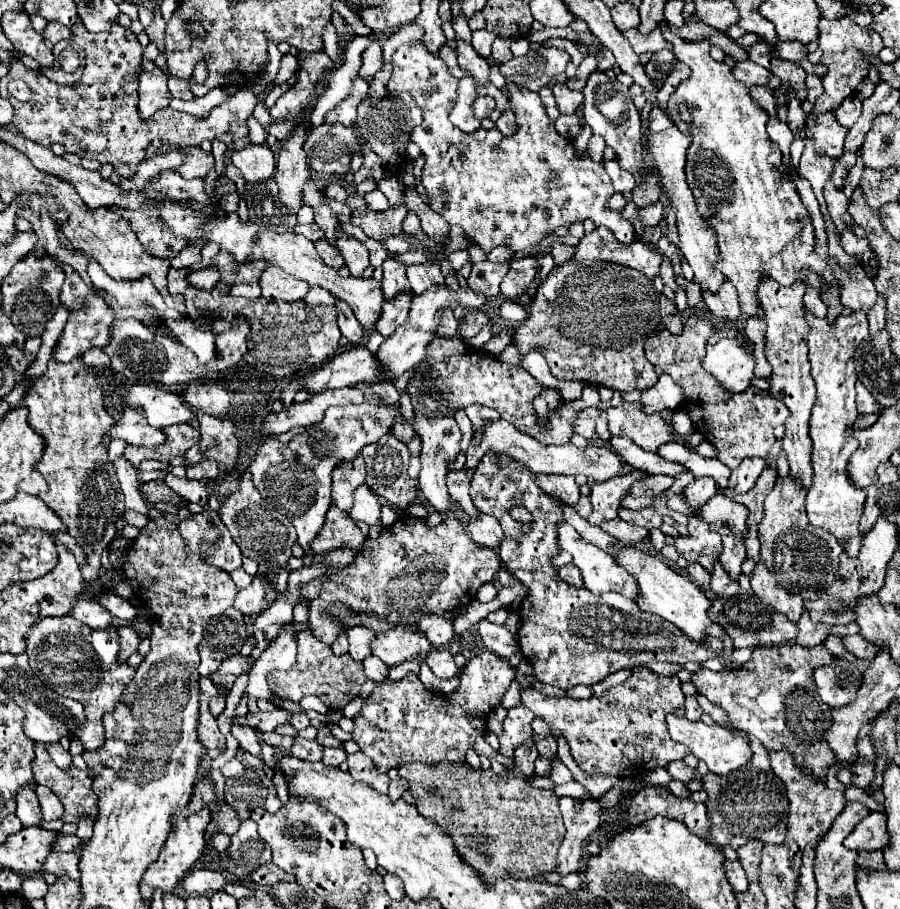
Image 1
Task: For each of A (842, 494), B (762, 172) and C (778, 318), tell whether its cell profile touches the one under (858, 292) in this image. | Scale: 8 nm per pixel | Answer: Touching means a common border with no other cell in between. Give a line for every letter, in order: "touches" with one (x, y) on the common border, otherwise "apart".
A: touches (860, 311)
B: touches (830, 268)
C: apart

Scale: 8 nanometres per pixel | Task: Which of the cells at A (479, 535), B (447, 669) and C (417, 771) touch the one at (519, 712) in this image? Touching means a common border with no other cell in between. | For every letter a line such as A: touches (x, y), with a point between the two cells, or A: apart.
A: apart
B: apart
C: touches (525, 741)

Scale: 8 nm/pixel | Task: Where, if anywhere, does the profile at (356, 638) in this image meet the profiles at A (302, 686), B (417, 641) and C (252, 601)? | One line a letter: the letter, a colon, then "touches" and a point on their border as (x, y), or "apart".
A: touches (353, 658)
B: touches (371, 643)
C: apart

